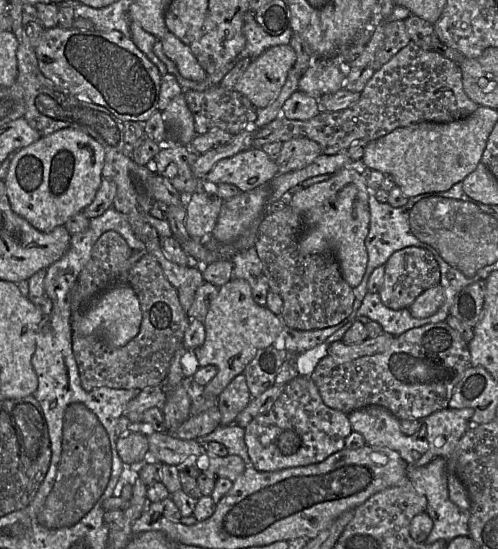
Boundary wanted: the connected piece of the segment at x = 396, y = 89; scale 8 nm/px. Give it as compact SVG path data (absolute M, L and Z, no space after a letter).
M410 40L404 48L374 72L355 104L340 111L319 112L306 121L279 116L261 128L252 126L255 129L252 147L261 148L267 143L283 143L304 137L317 142L322 154L335 155L346 151L357 141L368 143L389 134L396 128L424 121L447 123L463 119L479 106L463 89L462 71L458 63L437 51L425 51Z

